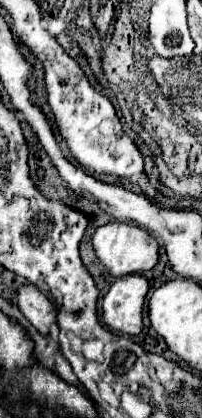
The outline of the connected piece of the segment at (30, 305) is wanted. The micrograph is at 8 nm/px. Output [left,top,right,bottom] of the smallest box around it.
[17,284,57,334]

